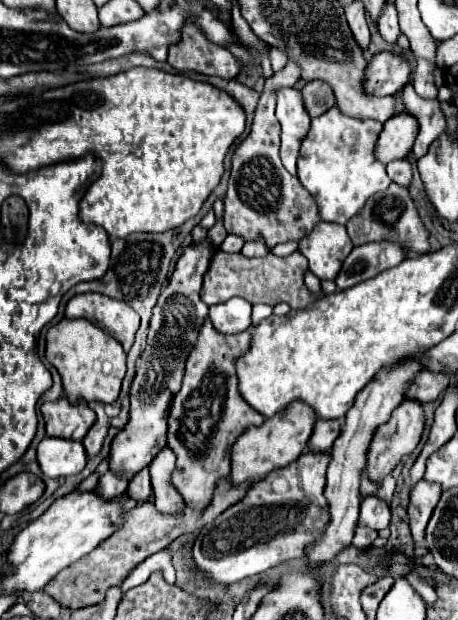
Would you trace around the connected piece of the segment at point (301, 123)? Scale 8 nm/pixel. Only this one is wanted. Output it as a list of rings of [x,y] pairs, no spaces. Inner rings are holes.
[[[296,88],[278,90],[278,121],[281,126],[280,158],[290,174],[296,174],[296,160],[300,152],[300,142],[308,134],[310,116],[304,106],[302,92]]]

